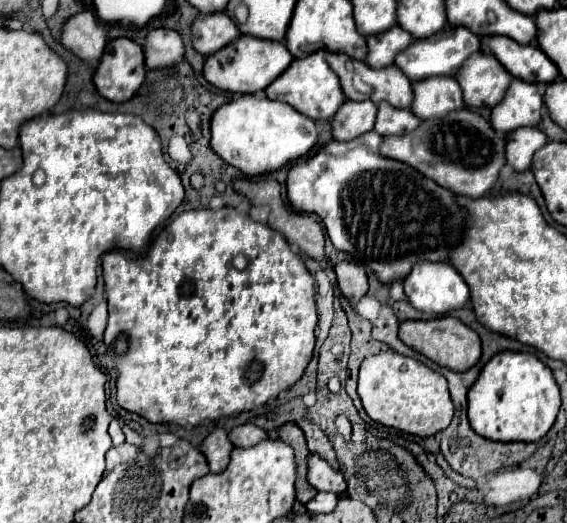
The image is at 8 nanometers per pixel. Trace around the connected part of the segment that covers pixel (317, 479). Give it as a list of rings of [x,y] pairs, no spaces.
[[[309,452],[309,456],[307,456],[307,466],[309,466],[307,480],[309,480],[309,484],[311,484],[315,490],[335,492],[335,494],[345,492],[347,484],[345,484],[343,472],[331,468],[331,466],[327,464],[327,460],[323,460],[319,454]]]

